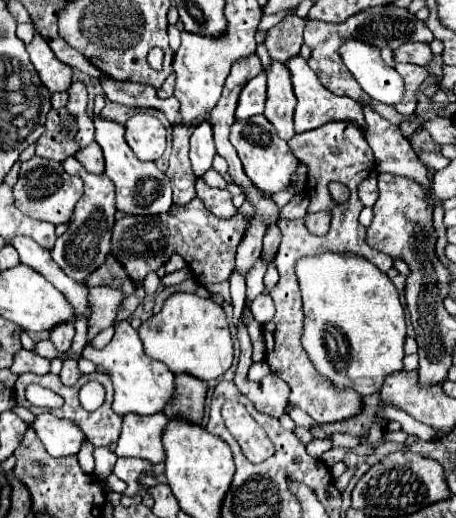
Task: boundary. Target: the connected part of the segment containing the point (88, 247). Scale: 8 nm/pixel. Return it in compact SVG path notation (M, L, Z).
M66 157L62 161L62 167L66 173L78 175L84 179L84 195L76 203L68 231L58 237L54 251L52 251L52 259L60 265L60 269L66 275L70 275L74 281L84 283L86 277L104 263L104 259L110 251L110 237L112 237L112 225L114 225L114 213L116 213L114 183L110 183L110 179L106 175L88 173L82 167L82 163L78 163L76 157Z

